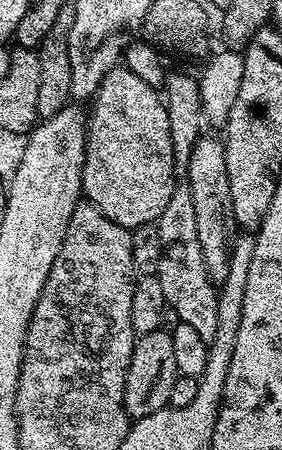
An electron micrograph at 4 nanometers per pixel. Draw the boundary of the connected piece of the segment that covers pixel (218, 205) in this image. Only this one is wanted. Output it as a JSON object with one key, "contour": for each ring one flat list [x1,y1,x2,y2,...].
{"contour":[[200,135,199,141,193,146,193,154,189,154,189,170,187,171,186,183,189,190,193,194,193,214,197,218,197,238,201,242,201,254,205,254,205,270,207,271,207,279,216,286,222,286,225,278,229,278,229,258,231,257,231,245,235,243,237,235,237,225,235,223,235,215,233,214,233,193,229,191,229,166,225,162,225,146,220,137]]}

